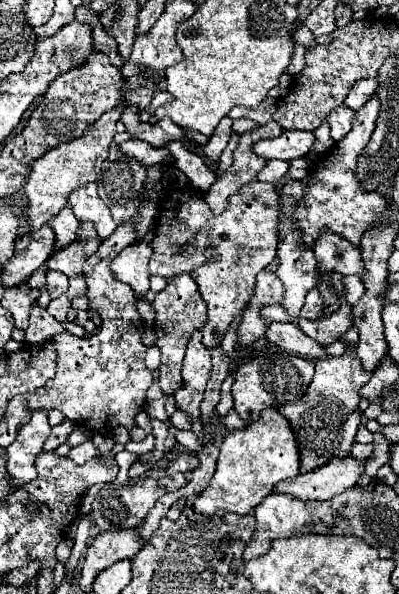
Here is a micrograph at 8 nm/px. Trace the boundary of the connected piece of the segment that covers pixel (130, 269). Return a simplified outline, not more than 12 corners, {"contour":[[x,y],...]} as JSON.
{"contour":[[155,231],[125,247],[111,263],[113,275],[137,295],[149,291],[147,269]]}

